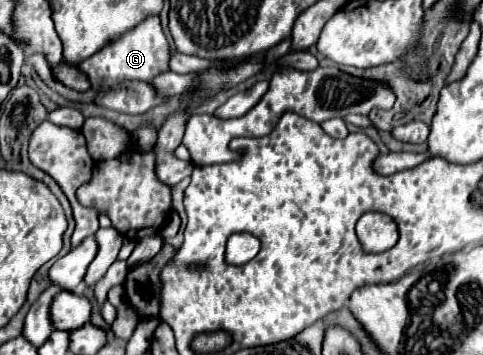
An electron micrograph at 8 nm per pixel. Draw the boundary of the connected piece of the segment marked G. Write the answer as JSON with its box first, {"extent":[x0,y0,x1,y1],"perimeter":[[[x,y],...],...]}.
{"extent":[77,19,169,91],"perimeter":[[[147,19],[135,31],[119,37],[115,43],[109,43],[103,51],[95,53],[91,59],[79,63],[77,67],[87,73],[95,91],[103,87],[113,87],[123,81],[145,81],[151,83],[157,75],[169,71],[169,43],[161,29],[159,19]]]}

